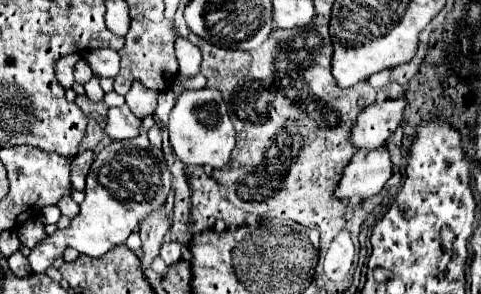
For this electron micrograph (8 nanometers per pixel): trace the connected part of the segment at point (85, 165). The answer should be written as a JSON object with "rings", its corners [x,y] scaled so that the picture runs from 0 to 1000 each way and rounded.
{"rings":[[[168,517],[148,551],[148,633],[156,646],[177,646],[177,605],[198,544],[193,517]]]}

